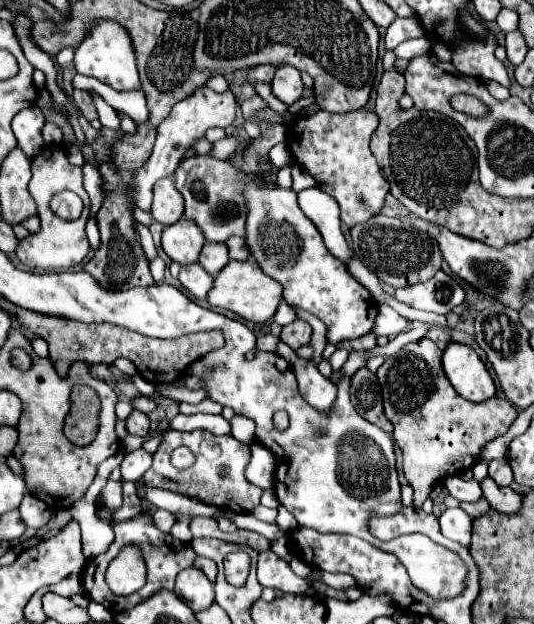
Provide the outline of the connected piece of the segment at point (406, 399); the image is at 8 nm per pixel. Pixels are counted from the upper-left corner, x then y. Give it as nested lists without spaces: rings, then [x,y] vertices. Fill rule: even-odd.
[[[419,339],[413,343],[407,343],[399,353],[385,359],[385,363],[377,369],[379,385],[383,391],[383,405],[385,415],[393,423],[393,439],[403,451],[403,473],[409,481],[409,485],[415,489],[415,507],[421,507],[427,495],[431,493],[431,487],[435,483],[441,483],[443,479],[451,475],[459,475],[473,467],[473,463],[479,461],[479,453],[485,447],[485,443],[493,441],[499,435],[505,435],[511,423],[517,417],[517,409],[507,401],[493,397],[485,403],[471,403],[465,401],[453,385],[449,385],[449,379],[443,373],[441,365],[441,351],[437,345],[429,339]]]

